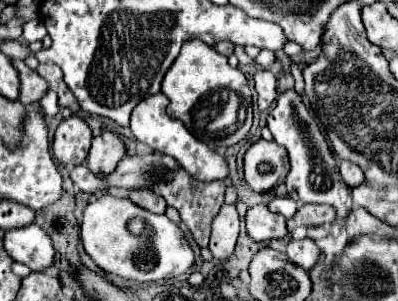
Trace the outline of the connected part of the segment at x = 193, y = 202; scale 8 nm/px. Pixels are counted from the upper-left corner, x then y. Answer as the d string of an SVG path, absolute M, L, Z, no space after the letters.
M150 153L150 155L142 155L142 157L140 155L132 155L132 157L126 155L118 163L116 171L106 177L98 177L86 165L78 165L70 171L70 179L84 193L96 193L96 191L110 189L110 187L118 187L118 189L126 189L126 191L132 191L136 187L148 187L150 191L156 191L156 195L164 197L166 203L180 213L184 225L190 229L198 247L208 247L210 225L224 203L224 189L226 189L224 181L196 181L196 179L192 179L192 175L188 175L176 163L176 159L172 159L170 155L164 155L164 153Z

